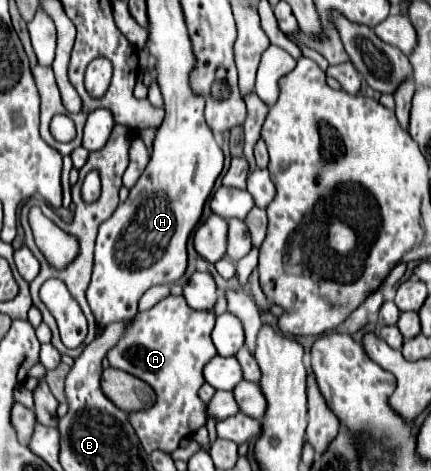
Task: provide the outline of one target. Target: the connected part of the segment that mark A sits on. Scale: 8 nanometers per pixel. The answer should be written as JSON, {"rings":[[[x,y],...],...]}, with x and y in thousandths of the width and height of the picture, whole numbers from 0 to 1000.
{"rings":[[[385,628],[343,662],[320,662],[292,688],[283,722],[246,752],[255,777],[334,807],[362,832],[362,858],[343,870],[297,875],[302,904],[325,926],[339,964],[357,955],[394,964],[422,930],[441,930],[445,917],[478,900],[478,858],[459,845],[459,824],[473,815],[469,781],[501,756],[487,718],[497,679],[487,662],[445,658],[427,628]]]}

